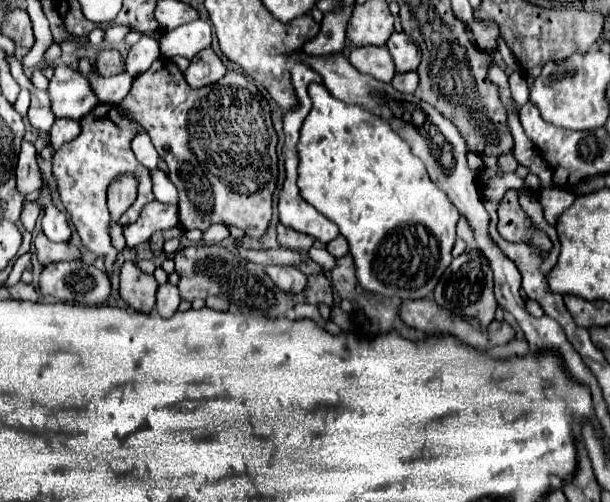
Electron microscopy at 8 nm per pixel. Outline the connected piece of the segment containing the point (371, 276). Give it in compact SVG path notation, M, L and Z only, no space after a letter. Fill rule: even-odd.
M310 83L308 95L312 99L312 109L302 123L296 145L300 157L300 195L340 227L342 237L346 237L350 245L350 255L354 257L356 277L366 291L382 297L400 297L402 301L424 299L434 291L438 279L452 261L450 253L454 247L456 223L460 219L458 209L450 203L446 193L426 177L422 161L412 155L408 143L402 141L386 121L362 111L362 107L338 101L322 83ZM410 223L412 231L394 231Z

